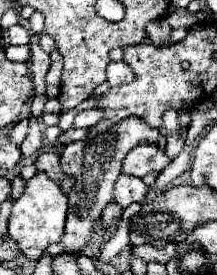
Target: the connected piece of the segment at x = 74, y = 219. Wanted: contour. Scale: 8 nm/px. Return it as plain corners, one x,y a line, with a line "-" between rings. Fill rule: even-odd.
137,115
127,117
123,121
119,121
115,127
111,127
107,133
97,135
95,139
87,139
83,141
73,141
65,147
63,155
61,155
61,167
65,171
65,175
75,177
75,187
71,191
67,191
67,199
69,199
69,211
67,211
67,225
65,225
65,235
63,241
49,245
49,255
57,257
63,253
69,255
79,255
93,233
95,221
99,221
101,211
107,207
107,203
111,201
111,193
113,193
113,185
117,181
117,175
121,173
121,163
123,157
135,147
135,143
139,141
151,141
157,143
159,131
145,125

